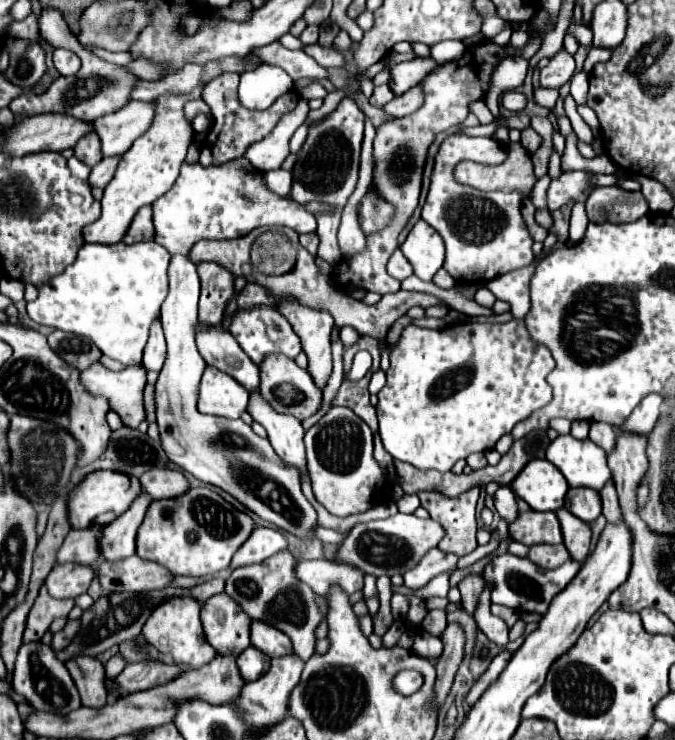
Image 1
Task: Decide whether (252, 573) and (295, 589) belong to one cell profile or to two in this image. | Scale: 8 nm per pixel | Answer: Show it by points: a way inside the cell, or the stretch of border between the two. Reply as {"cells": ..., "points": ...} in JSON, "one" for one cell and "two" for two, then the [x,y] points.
{"cells":"one","points":[[263,582]]}

